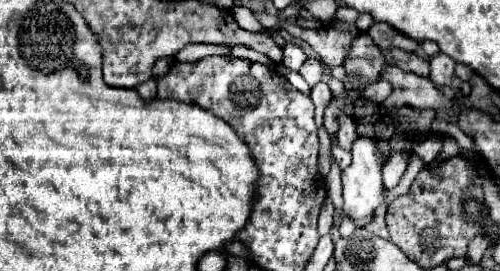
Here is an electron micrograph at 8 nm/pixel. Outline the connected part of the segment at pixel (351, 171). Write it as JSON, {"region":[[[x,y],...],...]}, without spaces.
{"region":[[[357,138],[353,144],[353,162],[341,172],[343,180],[343,212],[361,220],[373,216],[375,208],[383,202],[381,168],[385,160],[375,154],[375,140]]]}

